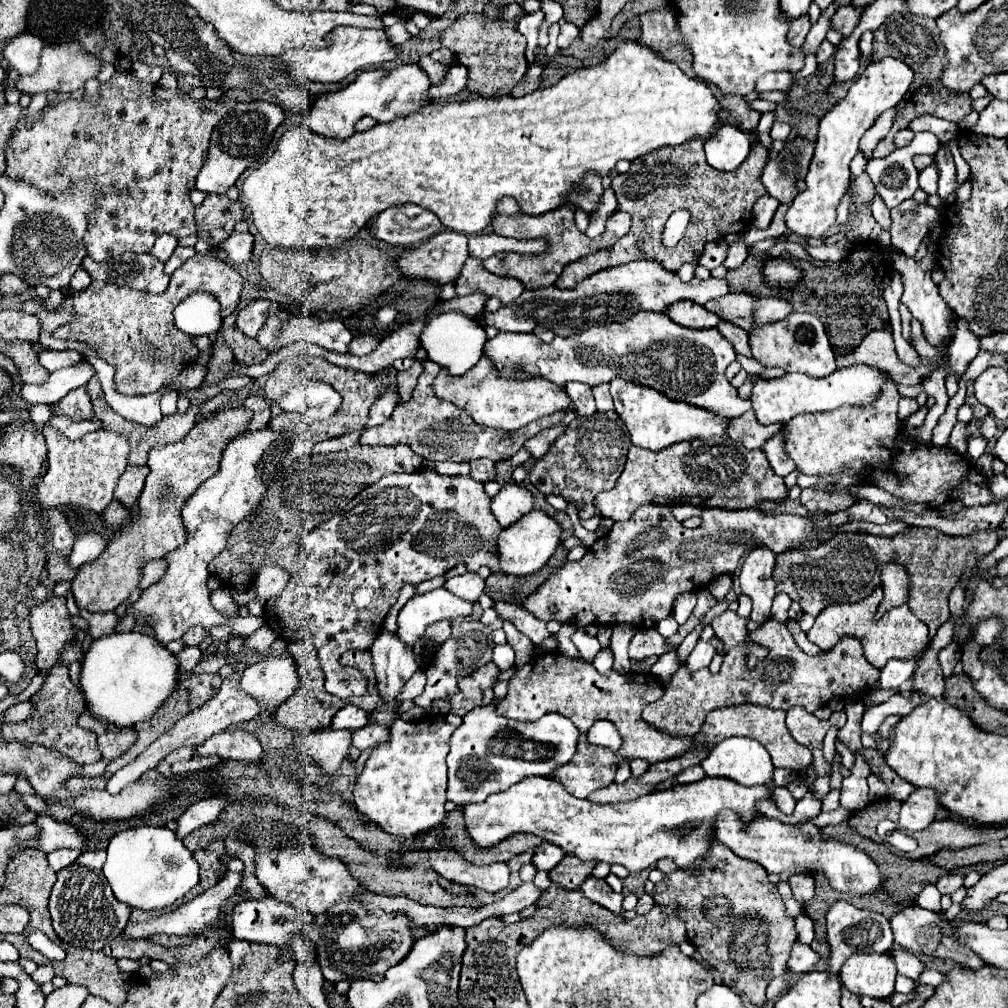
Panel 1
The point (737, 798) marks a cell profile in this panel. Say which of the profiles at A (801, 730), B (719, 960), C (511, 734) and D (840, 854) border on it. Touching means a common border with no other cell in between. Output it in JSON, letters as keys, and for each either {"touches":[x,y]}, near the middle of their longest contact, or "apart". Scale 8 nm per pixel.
{"A":"apart","B":{"touches":[702,868]},"C":{"touches":[508,788]},"D":{"touches":[738,819]}}

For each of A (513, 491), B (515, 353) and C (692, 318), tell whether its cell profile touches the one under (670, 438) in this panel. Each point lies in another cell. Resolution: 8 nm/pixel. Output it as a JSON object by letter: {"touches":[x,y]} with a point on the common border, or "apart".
{"A":"apart","B":{"touches":[670,398]},"C":"apart"}

